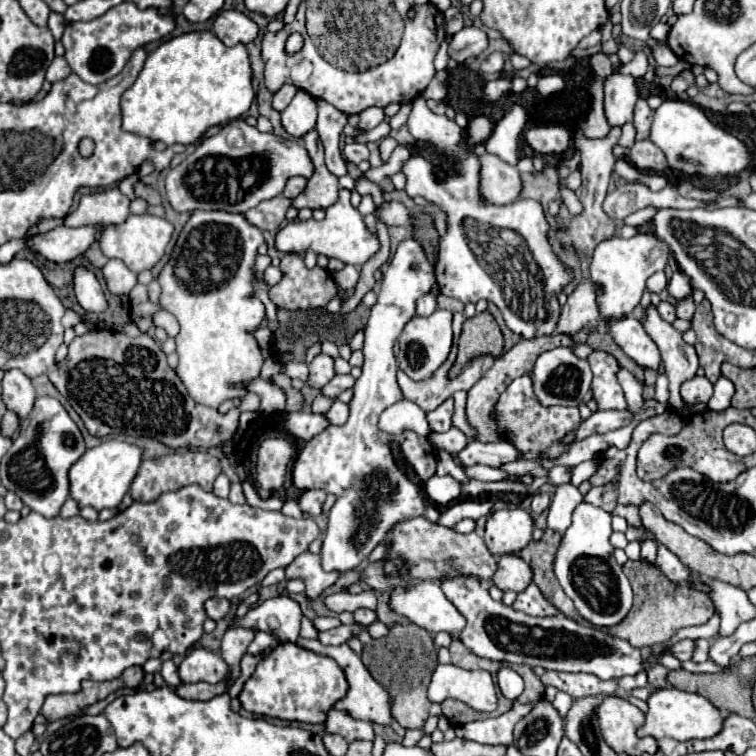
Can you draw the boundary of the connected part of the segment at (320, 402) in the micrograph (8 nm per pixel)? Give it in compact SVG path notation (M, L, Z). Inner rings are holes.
M321 393L321 395L317 395L315 401L313 401L313 411L325 415L325 413L331 409L333 403L335 403L335 397L323 397L323 393Z

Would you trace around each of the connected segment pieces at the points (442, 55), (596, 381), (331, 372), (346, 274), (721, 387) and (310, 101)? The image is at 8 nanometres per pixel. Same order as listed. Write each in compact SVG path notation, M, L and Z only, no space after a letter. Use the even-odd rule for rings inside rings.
M447 35L446 39L440 45L440 48L437 52L437 57L435 57L435 67L437 67L437 69L445 69L445 67L447 67L447 50L450 39L451 36Z
M595 351L589 359L589 365L593 369L593 397L597 401L599 411L621 411L627 409L621 385L615 377L619 365L617 361L605 353L605 351Z
M319 353L309 365L309 373L311 375L309 375L307 385L321 389L323 385L331 381L331 377L335 377L335 359L325 353Z
M345 265L345 269L341 269L337 275L335 275L335 283L347 291L355 289L359 281L359 267L357 265Z
M719 377L719 381L715 383L715 393L713 393L713 397L709 399L707 407L713 409L713 411L723 411L723 409L727 409L727 407L731 405L733 393L735 393L733 383L731 383L727 377Z
M297 91L291 105L281 113L281 123L285 131L293 137L303 137L307 131L315 127L315 121L317 121L315 99L305 91Z

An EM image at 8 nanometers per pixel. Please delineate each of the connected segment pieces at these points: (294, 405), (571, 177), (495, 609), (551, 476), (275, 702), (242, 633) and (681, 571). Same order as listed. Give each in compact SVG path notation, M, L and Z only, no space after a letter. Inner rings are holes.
M275 373L275 375L271 375L271 385L279 385L279 387L283 389L283 393L287 395L287 407L285 407L285 411L289 411L289 413L303 411L303 405L305 405L305 403L303 403L303 395L301 395L301 391L297 391L297 389L293 387L289 375L285 375L285 373ZM277 377L283 377L283 379L277 381Z
M573 171L565 179L561 179L559 181L559 189L563 189L563 187L567 187L571 191L577 191L581 187L581 175L579 175L579 171Z
M455 577L455 579L445 579L441 583L441 589L445 597L463 613L467 625L463 633L459 633L459 641L471 649L475 655L491 659L491 661L501 661L501 663L519 663L519 665L529 665L537 667L541 665L543 669L555 669L555 671L583 671L583 673L593 673L599 679L619 679L625 675L635 675L639 671L647 671L651 663L647 657L641 655L641 649L633 647L629 641L623 641L619 637L611 637L599 627L593 625L581 625L565 615L555 615L555 617L531 617L523 611L515 611L513 607L505 607L499 601L493 601L487 589L481 589L479 579L475 577Z
M551 467L549 473L547 473L547 479L551 485L563 485L563 483L569 483L571 479L571 469L569 467Z
M279 643L245 681L239 701L241 707L253 715L277 717L285 721L323 723L335 701L347 695L347 679L343 669L331 657L319 657L297 643Z
M231 627L227 629L221 640L221 657L229 665L231 681L239 679L241 675L241 657L247 653L247 647L255 637L253 629Z
M659 545L659 553L657 553L657 561L655 565L673 581L673 583L679 583L679 585L689 585L687 579L691 575L691 569L687 569L677 555L673 555L667 547Z

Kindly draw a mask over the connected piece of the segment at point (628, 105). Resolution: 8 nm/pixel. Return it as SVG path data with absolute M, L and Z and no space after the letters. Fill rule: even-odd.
M609 75L605 79L605 115L609 125L623 125L631 121L637 97L637 85L631 75Z

